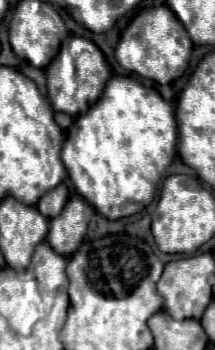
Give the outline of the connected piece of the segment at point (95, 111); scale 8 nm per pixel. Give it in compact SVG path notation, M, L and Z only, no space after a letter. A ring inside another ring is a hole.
M113 76L105 84L101 98L73 122L61 151L62 162L77 192L109 220L119 220L141 212L155 198L157 184L177 154L175 110L155 88L145 88L129 76Z

